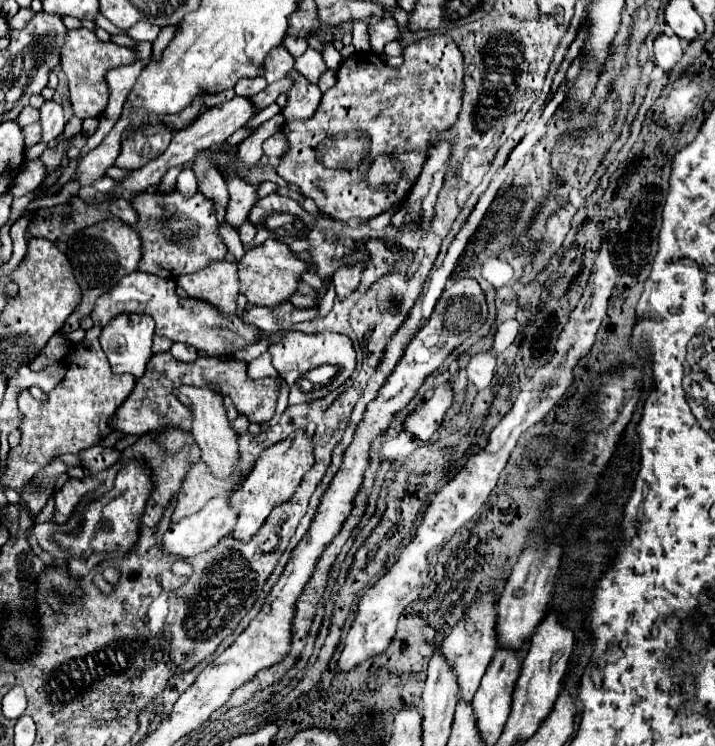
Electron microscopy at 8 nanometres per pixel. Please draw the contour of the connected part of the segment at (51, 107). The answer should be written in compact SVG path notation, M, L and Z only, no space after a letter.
M46 101L40 107L40 123L42 123L42 141L52 141L64 131L64 111L62 105L56 101Z

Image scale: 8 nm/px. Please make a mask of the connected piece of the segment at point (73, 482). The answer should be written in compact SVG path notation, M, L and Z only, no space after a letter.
M70 479L64 489L60 489L54 497L56 497L56 513L54 513L54 523L62 525L70 519L72 511L78 507L80 499L86 495L86 489L78 491L78 479Z

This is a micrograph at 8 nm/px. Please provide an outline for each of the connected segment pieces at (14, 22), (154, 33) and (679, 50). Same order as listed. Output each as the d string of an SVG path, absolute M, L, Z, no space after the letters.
M20 9L20 11L10 19L12 29L24 29L24 27L26 27L26 23L28 23L34 15L36 15L36 13L34 13L32 9Z
M140 21L134 27L130 27L126 33L128 33L128 37L132 37L136 41L150 41L152 43L158 37L160 27L152 25L152 23L146 23L146 21Z
M662 33L656 41L654 41L654 57L656 57L656 63L666 71L670 73L678 61L682 59L684 55L684 45L680 41L678 35L666 35Z

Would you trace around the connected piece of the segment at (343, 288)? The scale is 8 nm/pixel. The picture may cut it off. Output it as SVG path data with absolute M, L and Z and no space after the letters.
M352 265L352 267L342 267L342 269L338 269L338 271L332 275L332 283L334 283L336 295L338 295L340 299L352 295L352 293L358 289L360 273L362 273L362 267L360 267L360 265Z

